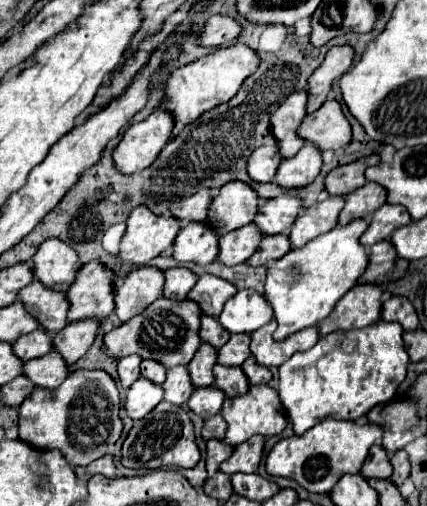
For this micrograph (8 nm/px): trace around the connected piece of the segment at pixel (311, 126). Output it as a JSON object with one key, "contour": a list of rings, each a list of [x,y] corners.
{"contour":[[[328,98],[316,112],[308,114],[298,128],[298,134],[320,150],[344,150],[352,142],[350,122],[336,98]]]}

